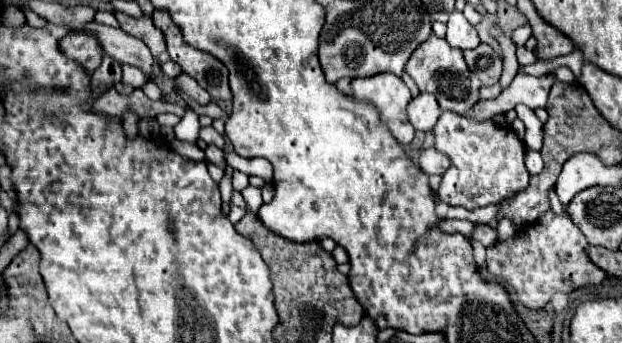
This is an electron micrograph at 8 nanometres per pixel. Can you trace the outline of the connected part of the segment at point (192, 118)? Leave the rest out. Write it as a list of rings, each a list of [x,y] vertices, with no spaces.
[[[192,109],[186,111],[181,121],[179,121],[179,125],[175,125],[175,127],[177,127],[175,139],[189,142],[197,141],[197,135],[199,135],[199,127],[201,127],[201,125],[199,125],[197,113]]]

